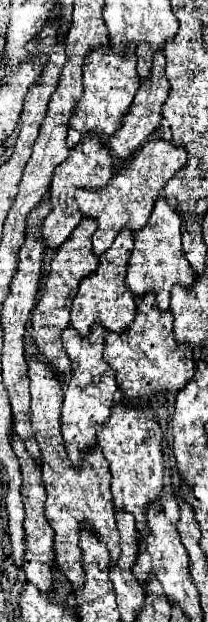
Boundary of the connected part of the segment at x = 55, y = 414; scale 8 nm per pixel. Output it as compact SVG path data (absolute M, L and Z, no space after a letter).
M27 355L29 365L29 379L31 379L31 425L35 439L41 449L41 469L43 469L43 485L47 493L45 501L45 517L55 531L53 537L53 551L57 565L69 577L73 587L83 585L85 573L81 565L81 547L79 547L79 523L87 527L95 527L99 539L107 545L111 553L111 563L119 559L119 531L115 527L115 507L111 499L111 473L107 459L103 457L101 449L93 447L85 453L85 461L81 469L73 469L61 437L61 405L63 405L63 389L57 375L51 371L49 365L39 361L33 355Z

